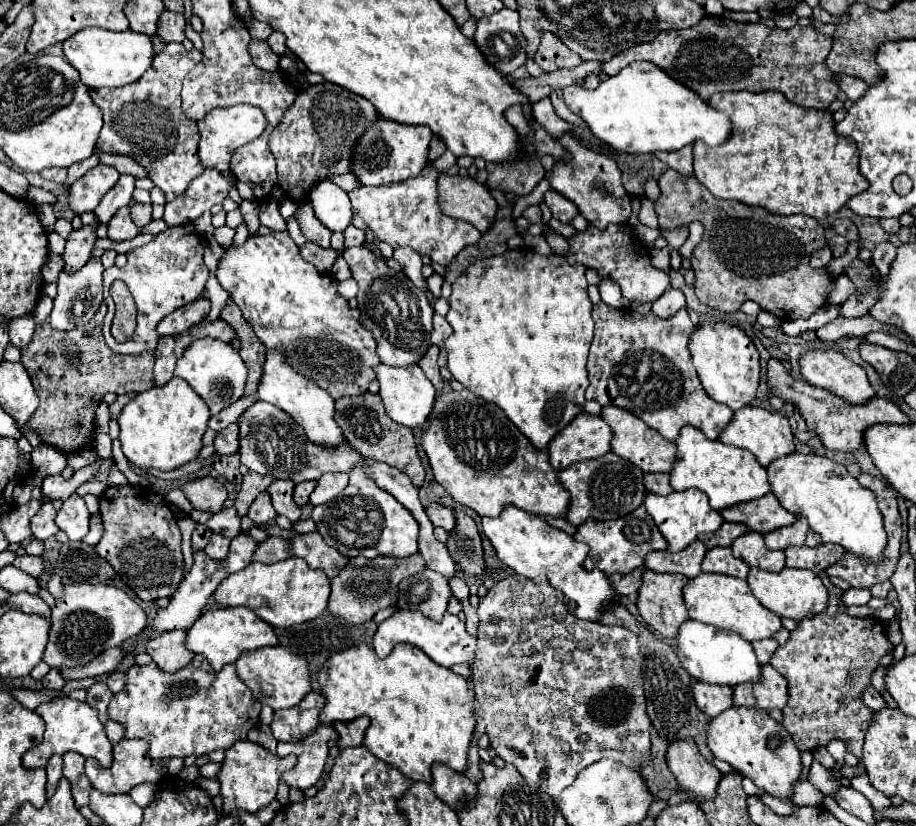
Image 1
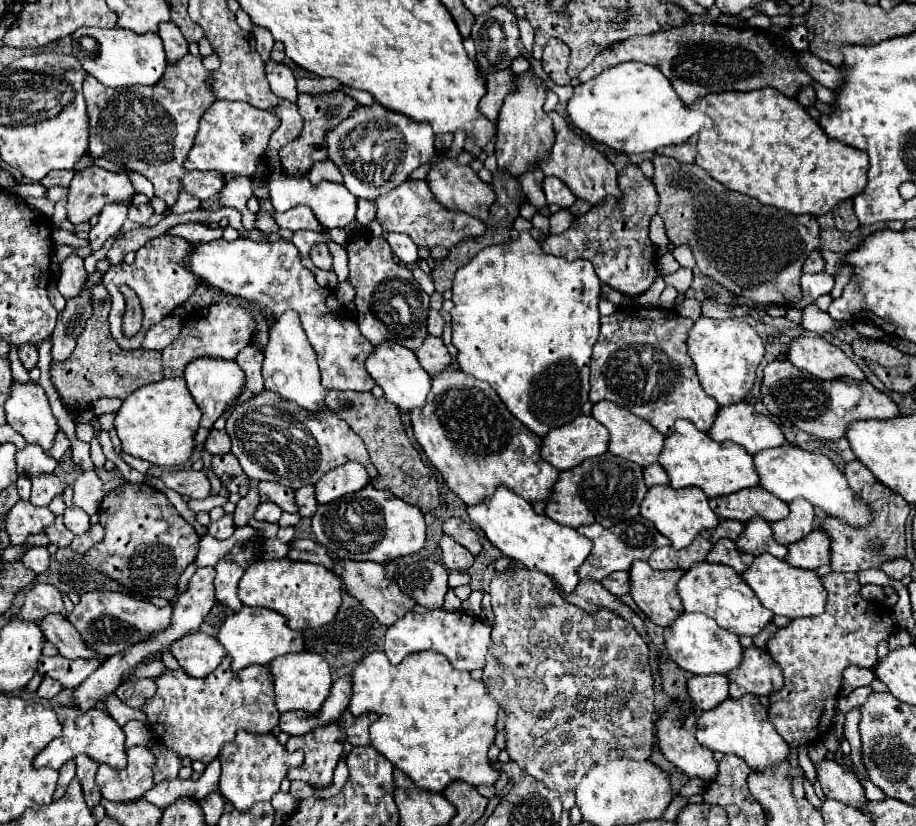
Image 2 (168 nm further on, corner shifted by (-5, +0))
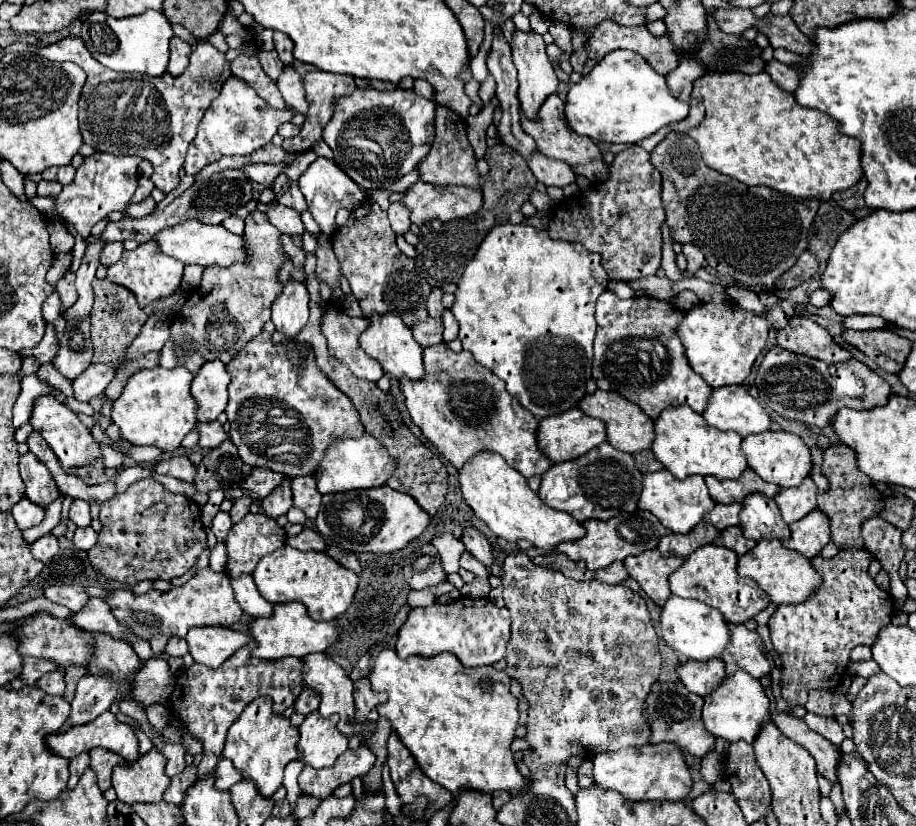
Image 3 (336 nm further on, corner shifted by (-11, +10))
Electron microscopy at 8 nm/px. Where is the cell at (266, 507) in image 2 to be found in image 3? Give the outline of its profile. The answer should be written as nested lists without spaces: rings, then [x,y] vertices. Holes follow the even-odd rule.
[[[285,479],[277,489],[273,489],[273,493],[269,493],[269,497],[261,501],[261,507],[269,519],[287,515],[287,511],[293,507],[293,493],[291,493],[289,479]]]

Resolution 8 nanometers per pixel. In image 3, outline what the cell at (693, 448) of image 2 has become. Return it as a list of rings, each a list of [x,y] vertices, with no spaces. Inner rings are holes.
[[[689,407],[665,409],[653,423],[655,441],[651,443],[651,451],[655,459],[677,479],[685,479],[689,475],[737,479],[747,469],[747,461],[741,453],[741,435],[709,427],[707,421],[699,413],[693,413]]]

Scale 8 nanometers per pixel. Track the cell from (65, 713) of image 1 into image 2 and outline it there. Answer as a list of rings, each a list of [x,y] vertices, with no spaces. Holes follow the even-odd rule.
[[[57,705],[53,709],[63,725],[63,733],[53,739],[33,761],[35,769],[41,767],[51,767],[51,769],[59,769],[65,761],[75,759],[79,753],[89,755],[91,759],[95,759],[97,763],[107,763],[113,769],[123,769],[127,765],[125,759],[125,735],[121,731],[121,727],[105,713],[99,709],[91,709],[91,711],[79,711],[79,707],[75,705]]]

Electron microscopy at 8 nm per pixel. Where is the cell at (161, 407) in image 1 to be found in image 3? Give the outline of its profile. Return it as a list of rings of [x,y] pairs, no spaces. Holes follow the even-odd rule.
[[[141,369],[129,377],[123,393],[113,401],[111,421],[119,427],[123,439],[133,445],[155,445],[163,451],[173,451],[183,437],[195,427],[197,403],[189,393],[193,375],[187,369]]]

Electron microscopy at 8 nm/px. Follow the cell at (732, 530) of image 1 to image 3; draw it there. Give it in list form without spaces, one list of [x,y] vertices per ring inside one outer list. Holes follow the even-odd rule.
[[[733,503],[733,505],[715,505],[713,511],[707,515],[709,523],[713,523],[719,531],[731,527],[731,525],[739,525],[739,511],[741,511],[741,503]]]

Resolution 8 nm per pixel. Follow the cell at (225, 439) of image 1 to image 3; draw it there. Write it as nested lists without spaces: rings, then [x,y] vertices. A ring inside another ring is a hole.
[[[219,421],[197,423],[197,431],[199,431],[199,443],[197,445],[201,449],[215,449],[217,445],[221,445],[227,439]]]

